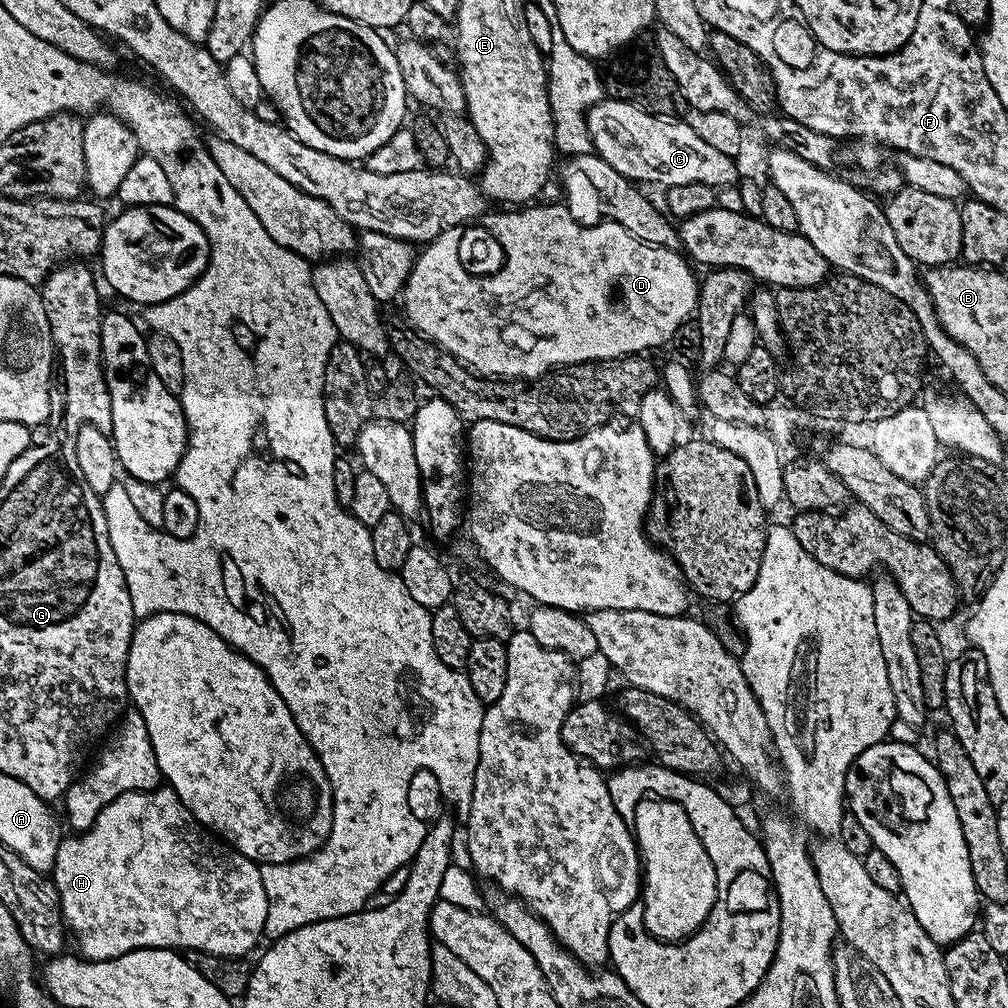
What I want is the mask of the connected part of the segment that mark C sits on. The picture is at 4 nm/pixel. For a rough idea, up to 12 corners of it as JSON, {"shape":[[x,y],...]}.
{"shape":[[630,102],[586,115],[595,155],[665,189],[735,185],[737,161],[691,123]]}

